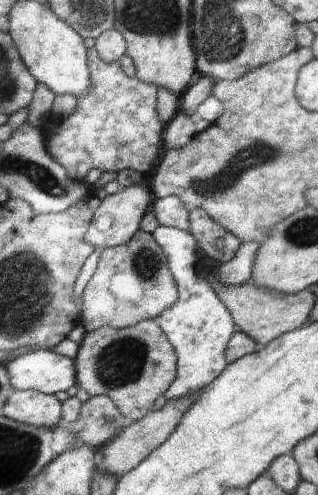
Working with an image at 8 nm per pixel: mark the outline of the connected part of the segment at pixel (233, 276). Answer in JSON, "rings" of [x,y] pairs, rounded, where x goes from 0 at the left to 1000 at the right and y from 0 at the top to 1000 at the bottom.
{"rings":[[[755,489],[755,505],[739,521],[698,531],[682,556],[682,566],[698,574],[745,578],[789,570],[792,541],[808,513],[811,489]]]}

